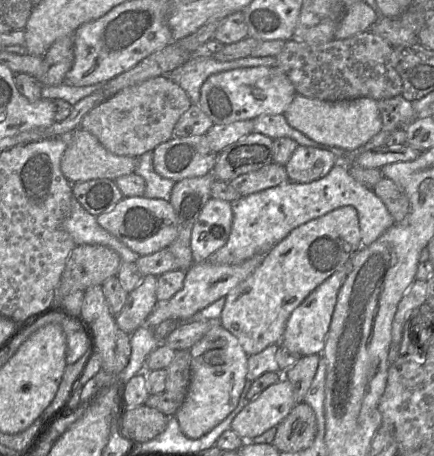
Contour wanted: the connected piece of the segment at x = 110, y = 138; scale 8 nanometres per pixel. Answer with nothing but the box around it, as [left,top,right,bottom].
[80,76,191,158]

